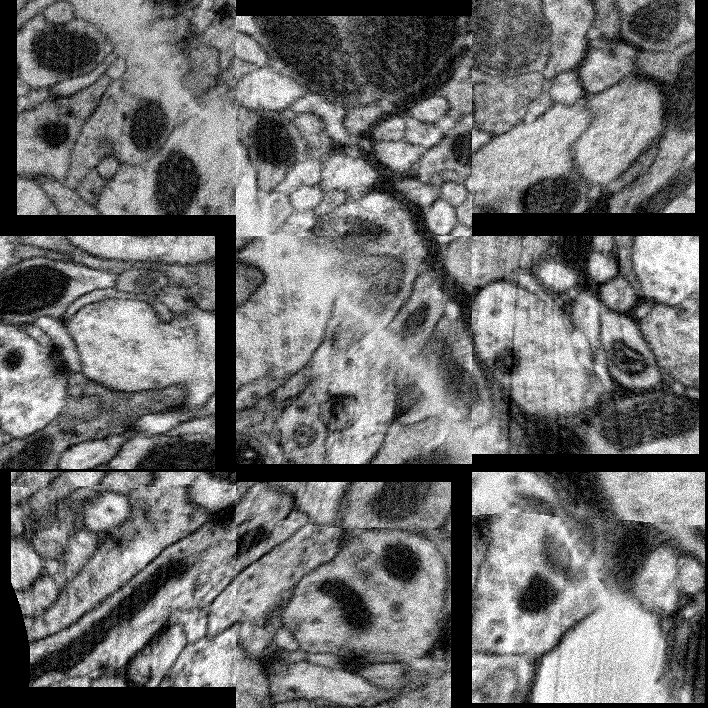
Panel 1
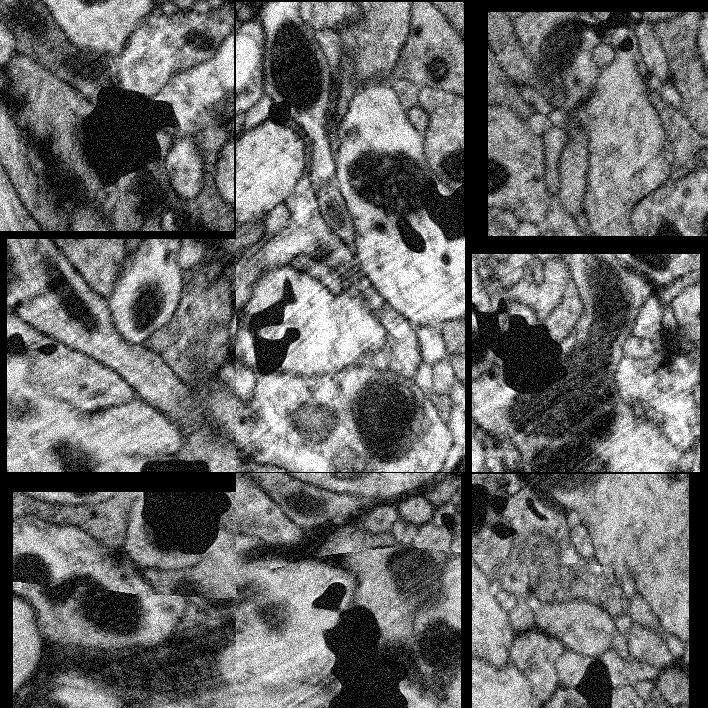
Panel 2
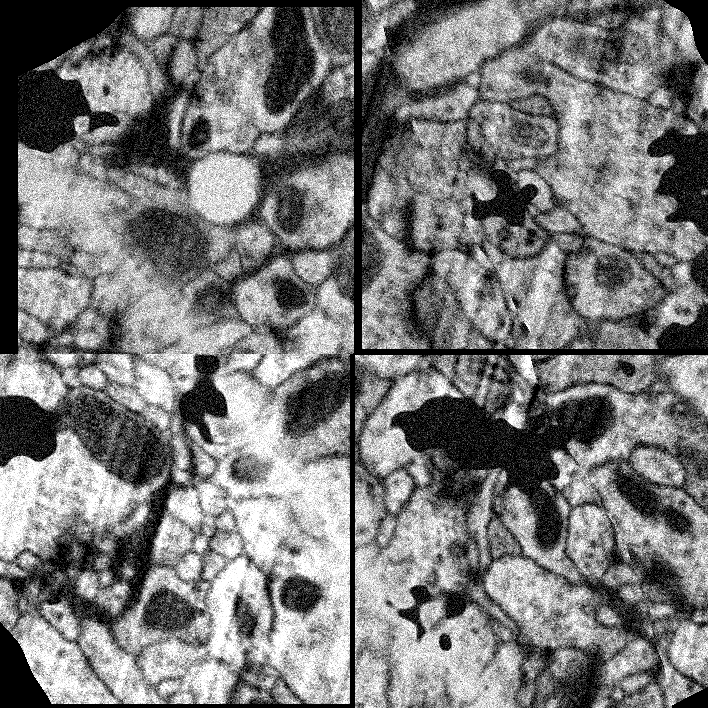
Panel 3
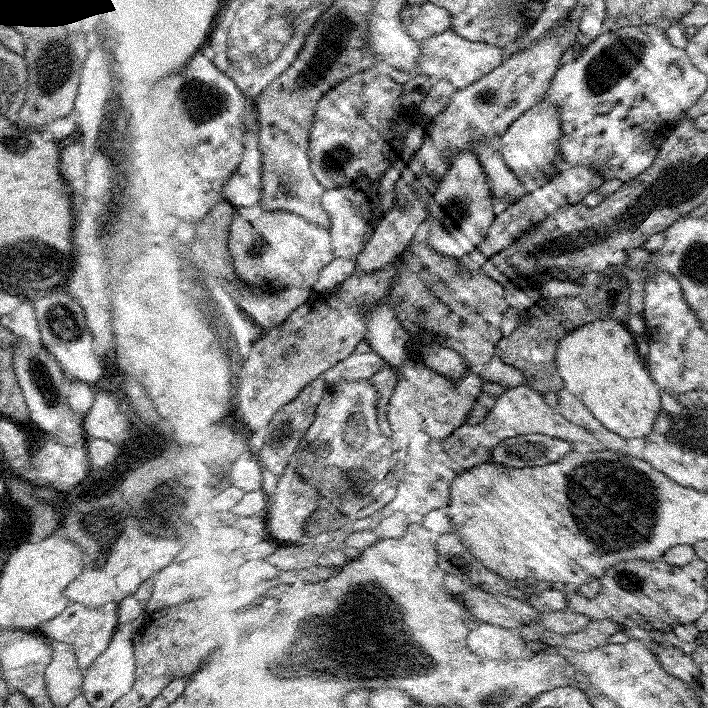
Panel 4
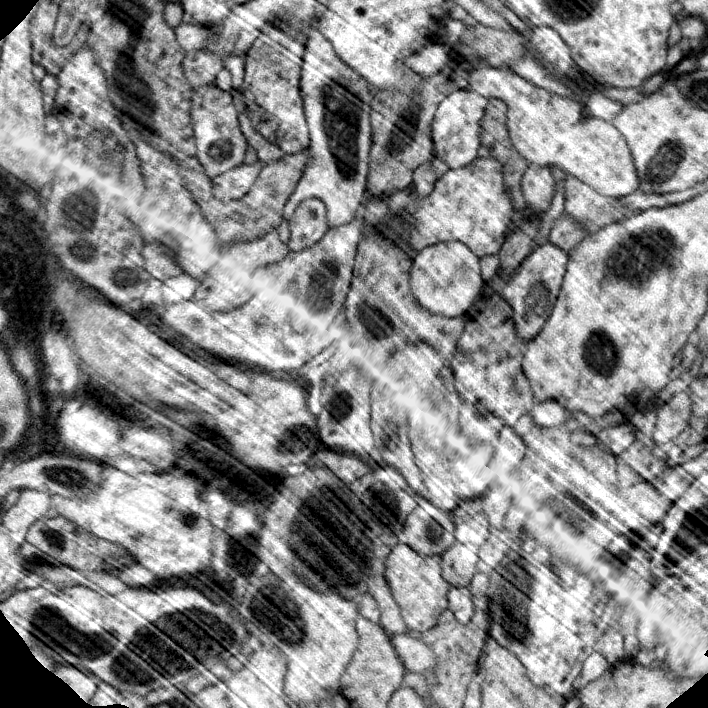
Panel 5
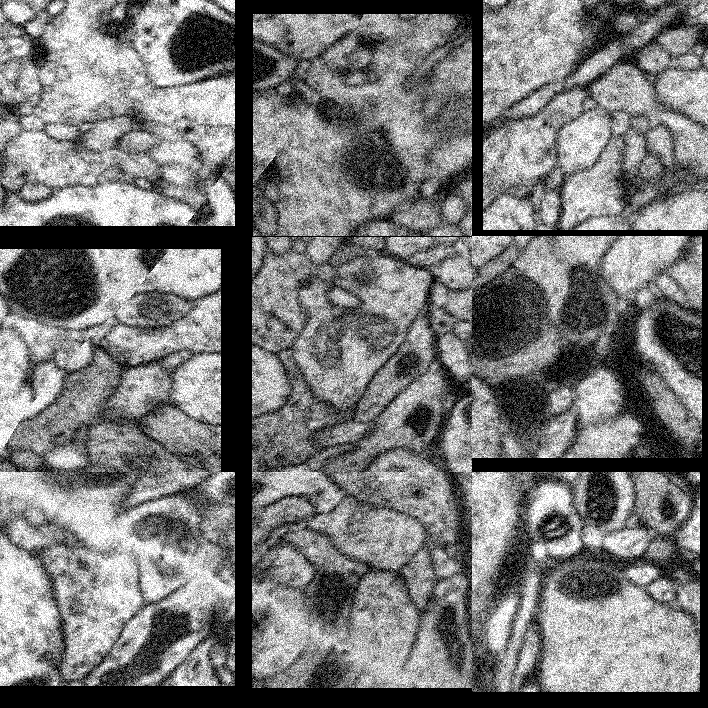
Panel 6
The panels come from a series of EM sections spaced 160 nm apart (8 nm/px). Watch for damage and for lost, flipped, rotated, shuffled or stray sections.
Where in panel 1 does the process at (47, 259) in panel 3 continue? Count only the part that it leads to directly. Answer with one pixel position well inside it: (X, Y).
(609, 62)

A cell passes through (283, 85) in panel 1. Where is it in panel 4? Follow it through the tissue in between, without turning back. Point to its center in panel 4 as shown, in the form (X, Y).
(497, 608)

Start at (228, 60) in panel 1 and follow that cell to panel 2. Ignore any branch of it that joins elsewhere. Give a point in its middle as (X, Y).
(542, 298)

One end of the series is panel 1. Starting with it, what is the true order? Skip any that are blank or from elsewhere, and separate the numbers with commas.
1, 2, 4, 6, 5, 3

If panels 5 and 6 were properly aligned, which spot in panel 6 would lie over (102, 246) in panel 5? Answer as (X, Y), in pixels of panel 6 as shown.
(433, 653)

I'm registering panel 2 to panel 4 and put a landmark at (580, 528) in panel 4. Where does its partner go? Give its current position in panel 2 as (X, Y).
(412, 200)

